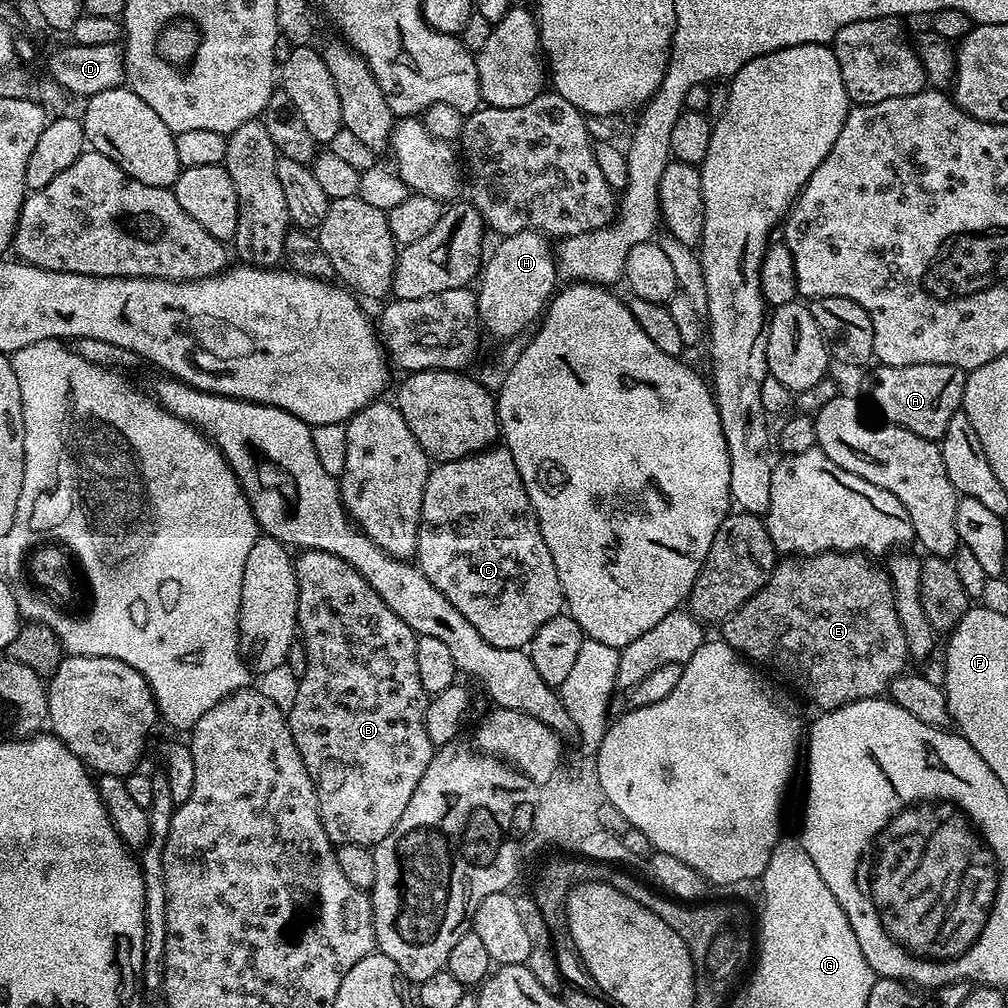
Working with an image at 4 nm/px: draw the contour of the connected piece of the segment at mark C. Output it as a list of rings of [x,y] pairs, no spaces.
[[[493,446],[483,454],[467,460],[445,460],[437,463],[429,471],[426,478],[426,490],[422,494],[422,510],[420,511],[420,529],[416,531],[416,556],[418,557],[418,567],[434,586],[478,630],[478,634],[490,646],[498,648],[524,648],[531,645],[534,634],[542,630],[550,618],[561,615],[565,611],[564,595],[562,594],[562,582],[558,582],[558,570],[554,570],[554,558],[550,558],[550,546],[546,546],[546,538],[542,538],[542,530],[536,521],[536,511],[532,509],[530,498],[526,494],[526,486],[522,486],[522,478],[518,474],[518,466],[514,466],[514,458],[510,450],[503,446]]]

